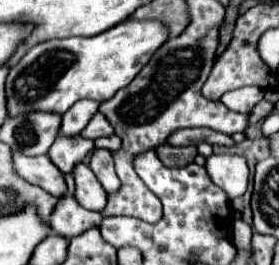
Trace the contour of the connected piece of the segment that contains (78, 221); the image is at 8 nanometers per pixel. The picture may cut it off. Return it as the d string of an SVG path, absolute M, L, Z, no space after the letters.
M72 195L60 197L56 209L50 215L50 227L52 227L52 231L56 235L68 237L68 239L84 233L86 229L98 227L100 221L102 221L100 213L82 209Z

